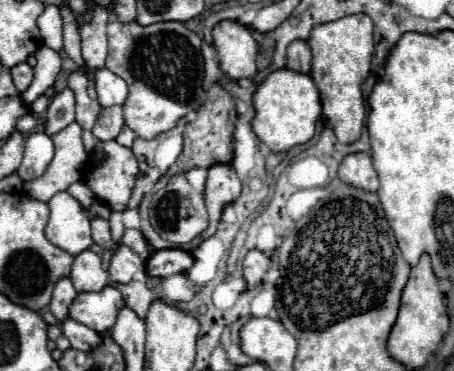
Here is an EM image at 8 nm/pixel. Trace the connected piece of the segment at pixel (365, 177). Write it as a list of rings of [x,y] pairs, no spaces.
[[[349,153],[339,165],[339,179],[365,191],[377,191],[379,179],[369,153]]]

